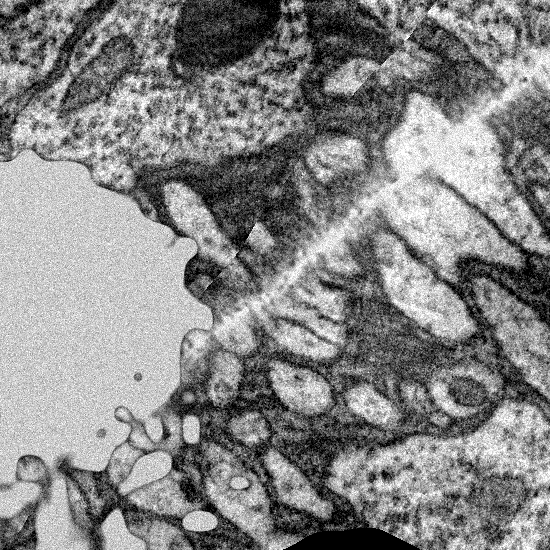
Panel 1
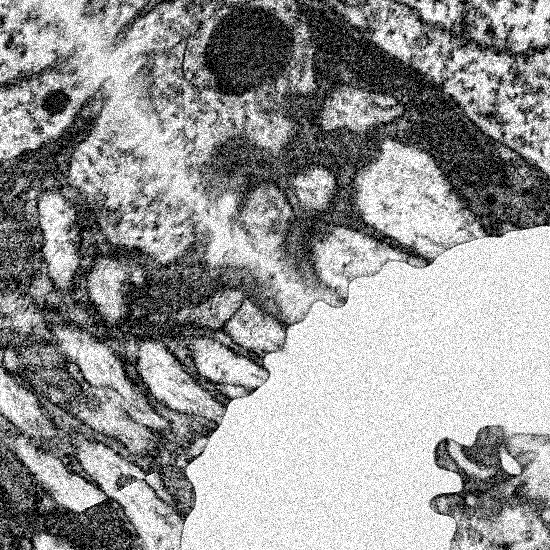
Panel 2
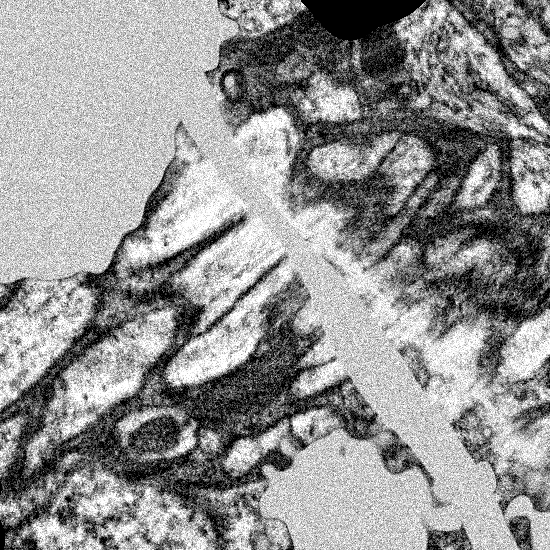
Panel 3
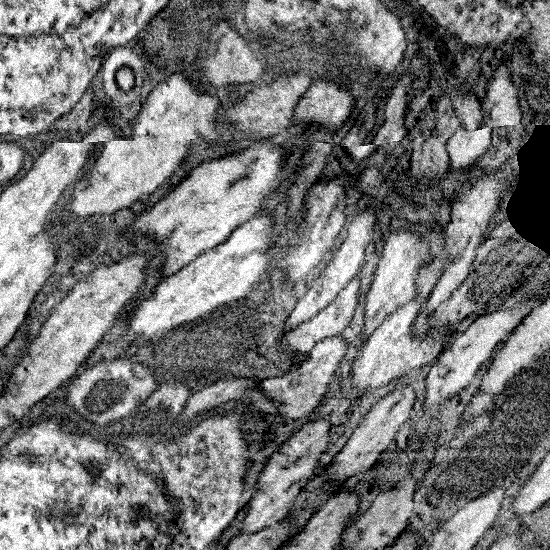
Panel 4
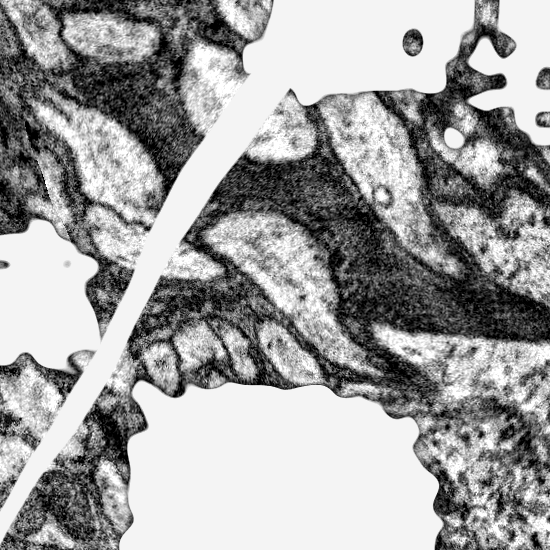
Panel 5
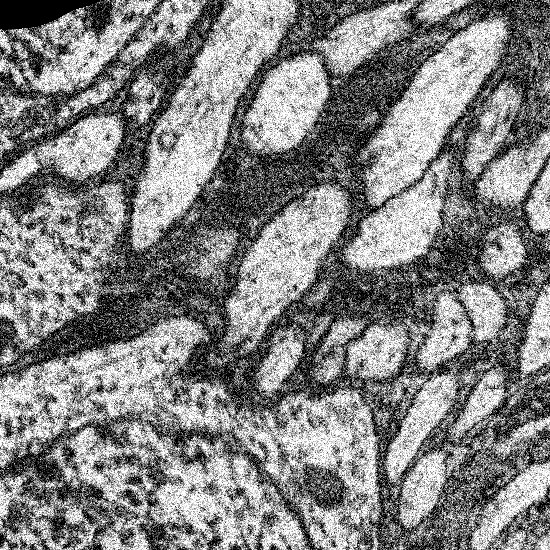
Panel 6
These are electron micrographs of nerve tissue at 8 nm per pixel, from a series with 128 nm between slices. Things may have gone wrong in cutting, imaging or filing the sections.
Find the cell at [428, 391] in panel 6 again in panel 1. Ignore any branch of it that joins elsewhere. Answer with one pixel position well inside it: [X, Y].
[296, 491]

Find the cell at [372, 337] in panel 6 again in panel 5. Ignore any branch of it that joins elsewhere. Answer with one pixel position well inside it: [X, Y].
[196, 343]

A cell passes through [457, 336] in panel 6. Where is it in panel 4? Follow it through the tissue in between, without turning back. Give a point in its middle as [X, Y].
[308, 441]

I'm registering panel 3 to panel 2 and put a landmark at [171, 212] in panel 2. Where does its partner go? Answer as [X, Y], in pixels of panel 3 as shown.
[509, 193]

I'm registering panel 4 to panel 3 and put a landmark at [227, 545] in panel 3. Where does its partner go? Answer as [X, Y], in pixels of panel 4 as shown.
[156, 520]

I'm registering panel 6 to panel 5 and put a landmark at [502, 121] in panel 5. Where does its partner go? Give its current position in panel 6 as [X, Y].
[20, 161]

